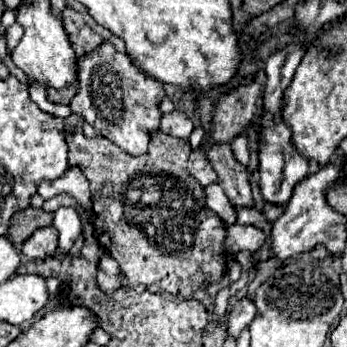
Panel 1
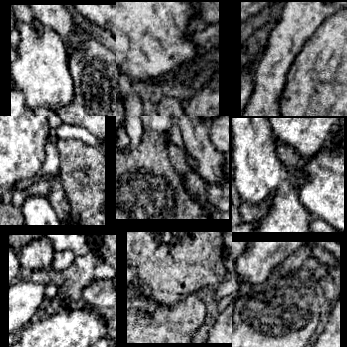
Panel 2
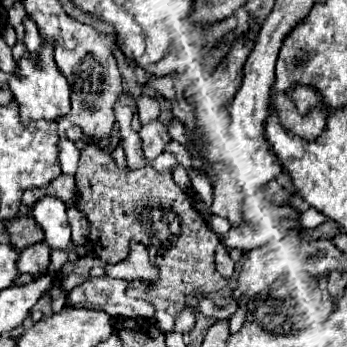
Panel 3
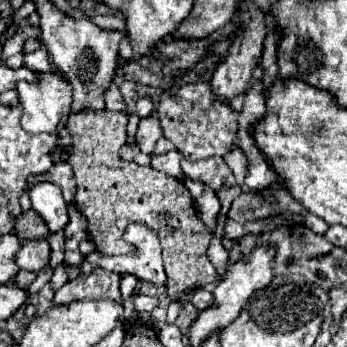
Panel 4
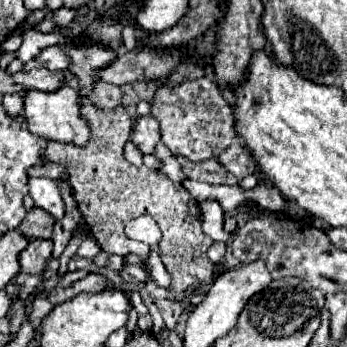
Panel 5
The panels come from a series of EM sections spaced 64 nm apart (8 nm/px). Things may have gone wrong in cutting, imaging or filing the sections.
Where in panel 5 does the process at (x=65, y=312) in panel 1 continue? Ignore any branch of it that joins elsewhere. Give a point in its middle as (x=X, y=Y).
(x=82, y=325)

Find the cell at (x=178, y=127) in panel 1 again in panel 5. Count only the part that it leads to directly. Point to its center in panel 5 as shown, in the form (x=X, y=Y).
(x=147, y=134)

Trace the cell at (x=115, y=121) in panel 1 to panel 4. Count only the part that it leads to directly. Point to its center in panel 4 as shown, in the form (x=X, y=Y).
(x=87, y=55)

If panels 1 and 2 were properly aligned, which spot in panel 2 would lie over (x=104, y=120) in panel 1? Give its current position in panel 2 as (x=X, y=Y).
(x=75, y=117)

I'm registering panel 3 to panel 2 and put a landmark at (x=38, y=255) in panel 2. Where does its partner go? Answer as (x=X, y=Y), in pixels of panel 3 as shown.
(x=32, y=258)

